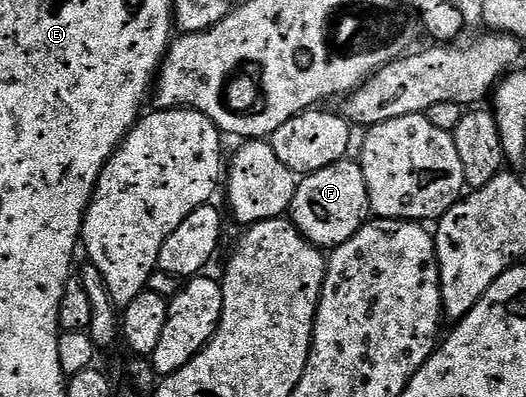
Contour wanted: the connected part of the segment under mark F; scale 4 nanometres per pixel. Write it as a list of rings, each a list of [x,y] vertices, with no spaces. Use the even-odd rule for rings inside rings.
[[[353,159],[338,160],[324,170],[303,175],[298,182],[296,198],[288,213],[289,219],[306,240],[323,250],[333,250],[348,242],[367,223],[370,195],[364,182],[361,163]]]

